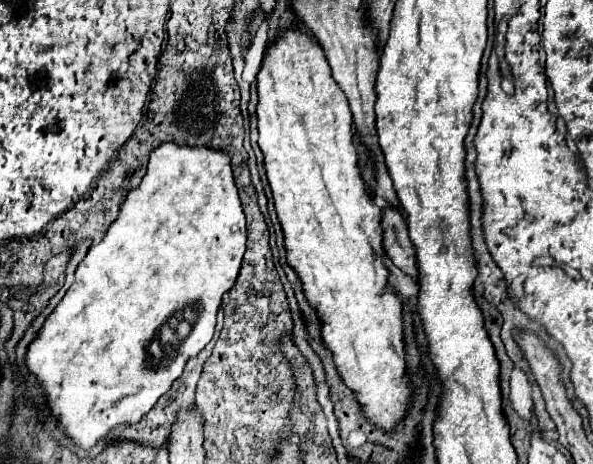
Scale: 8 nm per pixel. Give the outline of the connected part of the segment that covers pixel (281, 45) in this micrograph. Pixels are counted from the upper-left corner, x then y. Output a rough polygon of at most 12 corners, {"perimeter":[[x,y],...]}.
{"perimeter":[[283,31],[259,147],[287,263],[367,417],[409,403],[401,299],[353,117]]}

